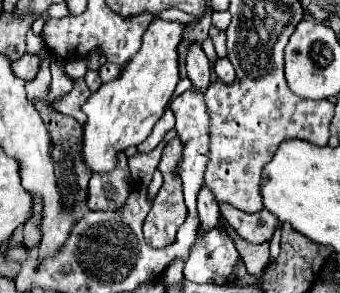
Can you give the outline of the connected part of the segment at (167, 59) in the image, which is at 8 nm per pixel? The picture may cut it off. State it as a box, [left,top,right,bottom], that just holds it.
[82,20,184,174]

